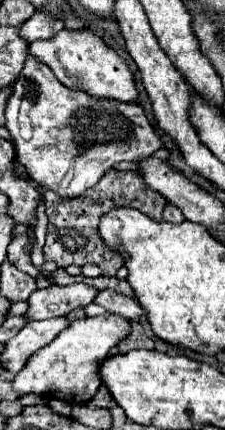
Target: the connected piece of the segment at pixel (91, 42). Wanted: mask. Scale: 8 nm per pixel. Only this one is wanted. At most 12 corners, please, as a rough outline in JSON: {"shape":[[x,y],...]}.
{"shape":[[60,30],[30,54],[72,90],[136,102],[134,74],[100,36]]}

